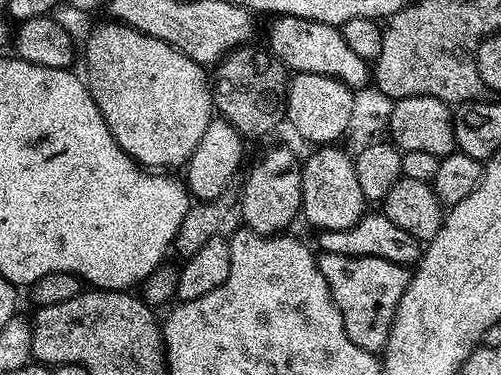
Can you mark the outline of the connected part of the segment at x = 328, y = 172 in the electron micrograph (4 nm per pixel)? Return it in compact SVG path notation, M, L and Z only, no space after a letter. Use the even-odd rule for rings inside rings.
M323 144L312 152L303 162L303 208L302 217L308 218L319 230L340 230L357 224L357 220L365 213L365 199L361 192L361 184L357 184L357 172L355 171L355 159L349 153L338 150L335 144Z

